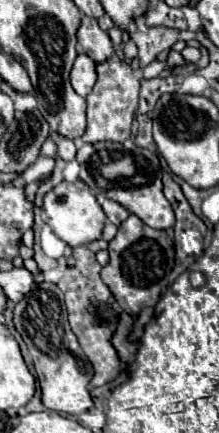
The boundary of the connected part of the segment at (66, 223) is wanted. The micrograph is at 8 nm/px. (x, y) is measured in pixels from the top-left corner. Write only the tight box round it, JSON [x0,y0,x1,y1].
[43,180,105,248]

